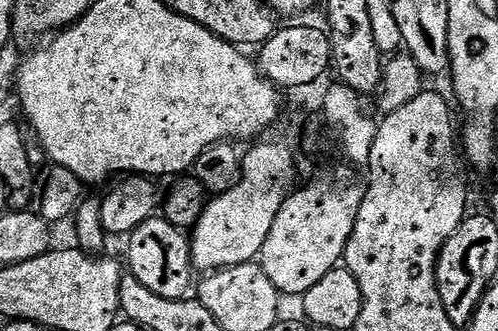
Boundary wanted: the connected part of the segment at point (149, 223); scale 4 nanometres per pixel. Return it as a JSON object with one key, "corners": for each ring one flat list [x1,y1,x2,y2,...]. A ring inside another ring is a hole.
{"corners":[[156,215,150,217,145,223,141,223,141,227,134,229,126,241,126,268,129,270,130,276,135,277,145,287,149,287,149,291,161,295,161,299,177,299,178,301,184,300,190,294,187,293,190,289,192,292,191,243,184,230,169,223,166,217]]}

